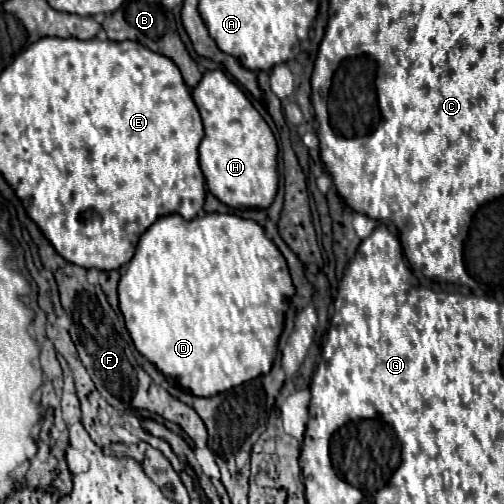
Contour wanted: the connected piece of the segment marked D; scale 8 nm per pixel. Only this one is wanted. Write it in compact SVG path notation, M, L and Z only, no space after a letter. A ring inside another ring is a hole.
M201 212L192 221L186 221L182 215L166 215L160 217L156 223L152 223L140 237L136 255L132 261L126 265L126 271L122 273L120 285L118 285L118 297L120 297L120 311L126 321L126 329L130 331L130 337L136 345L136 349L156 365L158 371L162 371L166 377L172 381L180 383L184 389L190 389L196 397L212 397L214 393L222 393L226 389L232 389L234 385L242 385L262 373L268 373L272 367L277 354L278 339L284 329L284 313L290 307L290 299L294 297L295 287L292 285L292 277L288 271L286 277L286 259L278 251L278 247L266 237L264 229L252 221L252 219L242 219L238 215L230 213L206 213ZM236 273L236 297L234 297L234 287L232 287L232 275Z

